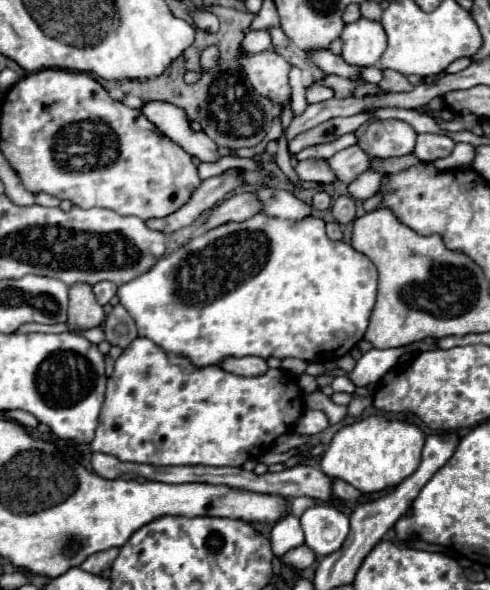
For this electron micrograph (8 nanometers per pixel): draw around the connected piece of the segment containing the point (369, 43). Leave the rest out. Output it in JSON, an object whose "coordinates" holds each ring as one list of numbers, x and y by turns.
{"coordinates":[[359,18,357,22,345,24,341,40,343,60,361,68,375,64,387,46,387,34,381,22,373,22,367,18]]}

